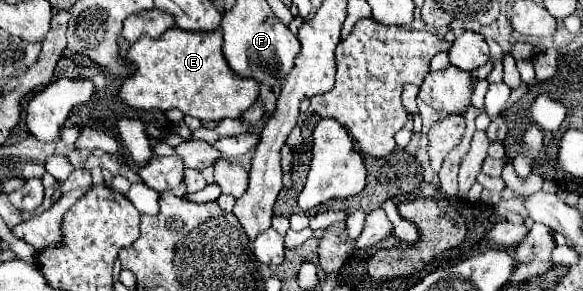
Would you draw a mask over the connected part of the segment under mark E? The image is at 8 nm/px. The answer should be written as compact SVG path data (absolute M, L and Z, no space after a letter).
M169 28L161 38L149 38L145 34L129 48L127 62L135 72L123 80L119 98L131 108L161 112L177 108L201 122L219 122L223 118L239 118L259 96L257 80L231 74L221 52L219 32L195 34Z

